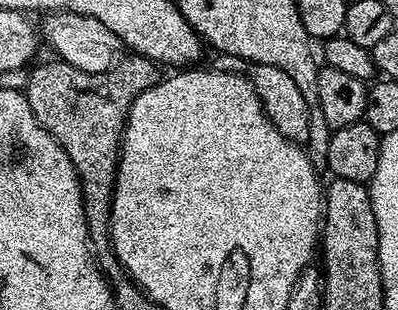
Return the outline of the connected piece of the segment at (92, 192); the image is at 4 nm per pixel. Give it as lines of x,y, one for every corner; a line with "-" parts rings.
132,57
129,63
122,65
120,63
113,66
111,70
94,73
79,71
74,65
61,61
53,62
31,68
26,88
30,109
34,109
34,117
38,117
40,124
56,138
58,145
66,149
80,178
80,188
84,198
84,216
88,222
91,246
97,252
107,252
110,247
108,222
112,220
112,189
116,186
116,165
120,154
120,140
124,133
124,122
128,120
128,111
132,107
132,102
144,90
158,82
158,74
156,75
158,67
151,59
143,57

